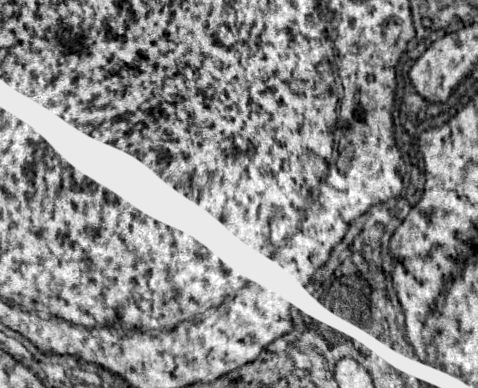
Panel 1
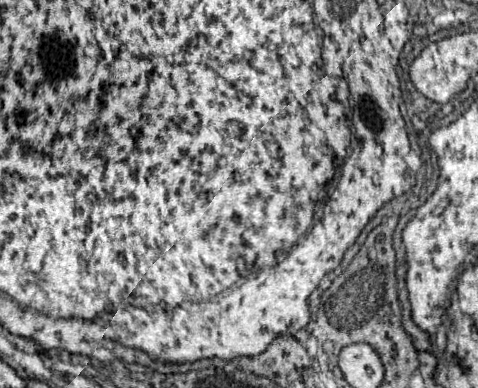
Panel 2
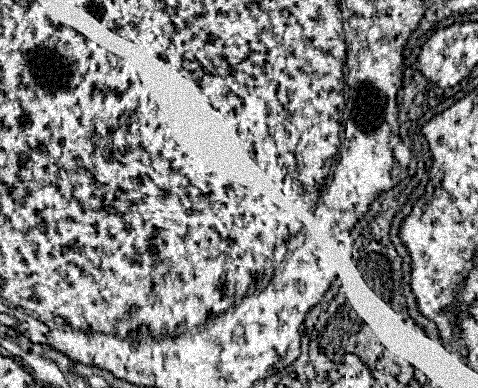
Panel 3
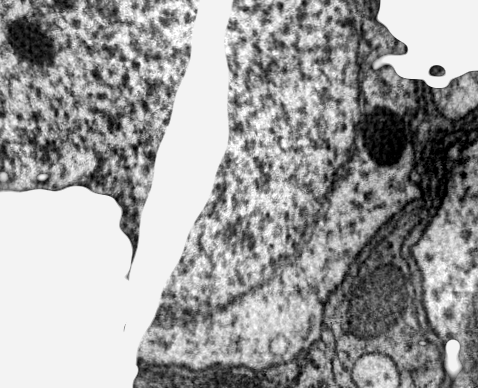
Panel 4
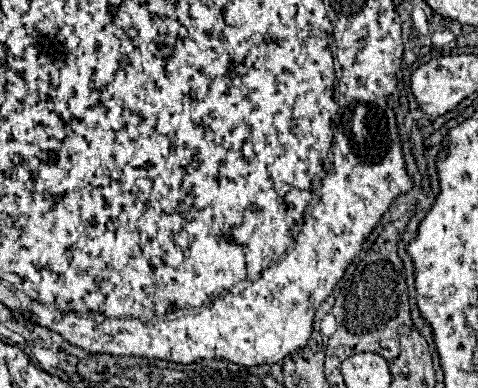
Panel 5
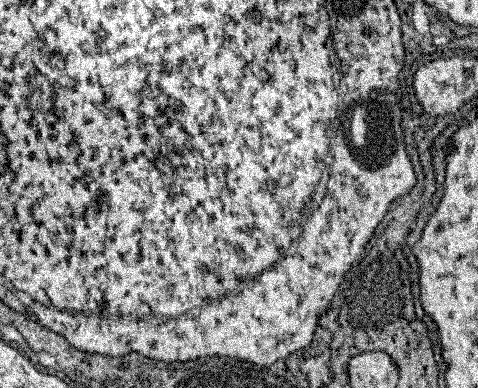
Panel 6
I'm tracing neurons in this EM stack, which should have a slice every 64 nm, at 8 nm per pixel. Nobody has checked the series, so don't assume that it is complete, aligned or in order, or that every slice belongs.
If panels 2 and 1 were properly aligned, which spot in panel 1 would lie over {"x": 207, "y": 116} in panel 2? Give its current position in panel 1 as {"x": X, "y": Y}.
{"x": 223, "y": 91}

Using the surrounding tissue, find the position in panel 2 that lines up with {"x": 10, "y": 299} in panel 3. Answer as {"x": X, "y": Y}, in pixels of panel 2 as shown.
{"x": 0, "y": 286}

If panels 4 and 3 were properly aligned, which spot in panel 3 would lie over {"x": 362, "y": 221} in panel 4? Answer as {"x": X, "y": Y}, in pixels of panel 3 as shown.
{"x": 352, "y": 204}

